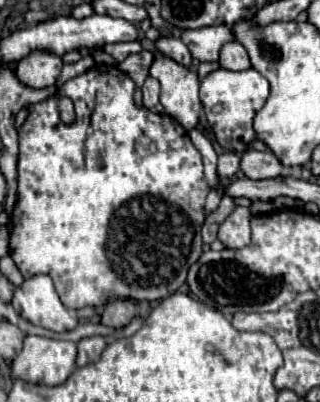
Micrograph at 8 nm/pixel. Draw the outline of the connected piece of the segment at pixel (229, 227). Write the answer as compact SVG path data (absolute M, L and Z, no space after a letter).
M237 207L219 227L219 241L229 249L245 247L251 241L251 209Z

